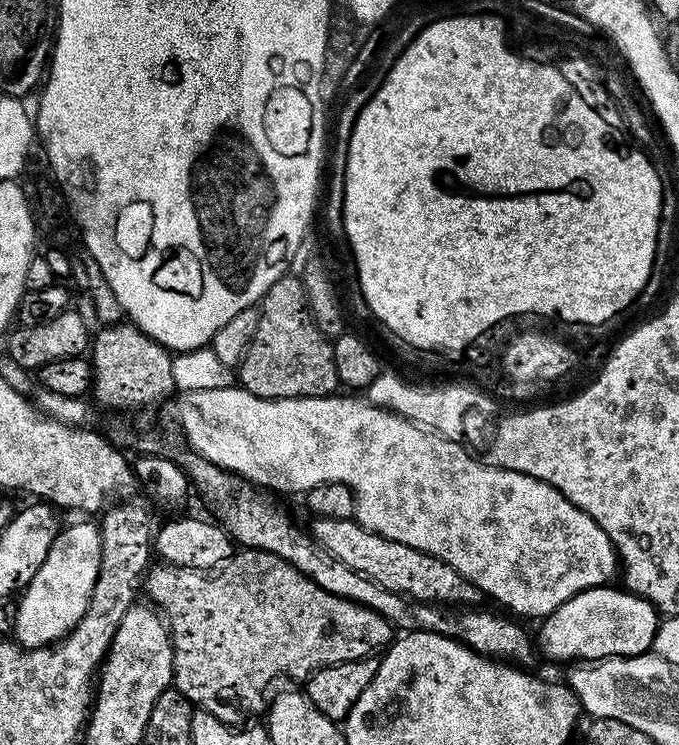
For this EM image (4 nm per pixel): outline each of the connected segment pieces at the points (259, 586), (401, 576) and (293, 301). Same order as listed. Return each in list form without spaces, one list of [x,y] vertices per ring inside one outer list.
[[[244,548],[237,551],[225,564],[221,564],[215,570],[183,568],[163,562],[153,563],[142,581],[142,592],[143,595],[149,596],[147,599],[155,605],[164,623],[168,626],[168,634],[172,638],[172,653],[174,654],[173,685],[179,692],[186,694],[186,698],[193,706],[199,706],[203,711],[214,714],[214,718],[218,718],[223,724],[229,726],[243,725],[245,723],[245,721],[243,722],[244,716],[252,716],[255,712],[260,711],[260,713],[263,713],[266,708],[264,691],[271,686],[272,680],[278,679],[279,676],[289,676],[290,679],[300,680],[300,682],[307,681],[308,677],[320,668],[379,653],[394,636],[393,625],[389,624],[386,618],[382,618],[374,610],[370,610],[364,604],[355,604],[353,600],[347,600],[333,592],[322,590],[322,586],[315,584],[308,576],[303,576],[298,569],[290,566],[282,558],[257,548]]]
[[[316,518],[311,521],[312,537],[338,562],[346,562],[350,570],[378,582],[386,590],[399,596],[407,596],[422,604],[447,604],[449,606],[476,606],[481,603],[482,594],[454,566],[442,562],[442,558],[414,550],[414,546],[405,546],[403,542],[394,542],[382,538],[363,528],[354,518],[335,520],[334,518]]]
[[[285,274],[259,301],[260,321],[254,342],[238,366],[238,384],[263,400],[293,400],[303,396],[330,396],[340,379],[334,366],[332,340],[318,330],[308,308],[308,295],[299,275]]]

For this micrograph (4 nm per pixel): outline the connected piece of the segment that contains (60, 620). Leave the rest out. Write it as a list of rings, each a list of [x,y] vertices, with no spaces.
[[[95,523],[61,527],[52,539],[46,562],[38,566],[38,574],[23,589],[16,605],[15,643],[21,648],[42,648],[63,640],[68,631],[86,614],[86,606],[98,578],[102,542]]]

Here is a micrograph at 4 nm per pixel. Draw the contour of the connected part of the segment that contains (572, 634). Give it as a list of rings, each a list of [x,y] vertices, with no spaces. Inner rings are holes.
[[[617,586],[587,588],[543,617],[538,648],[552,660],[591,662],[611,656],[642,656],[651,649],[661,617],[648,600]]]

